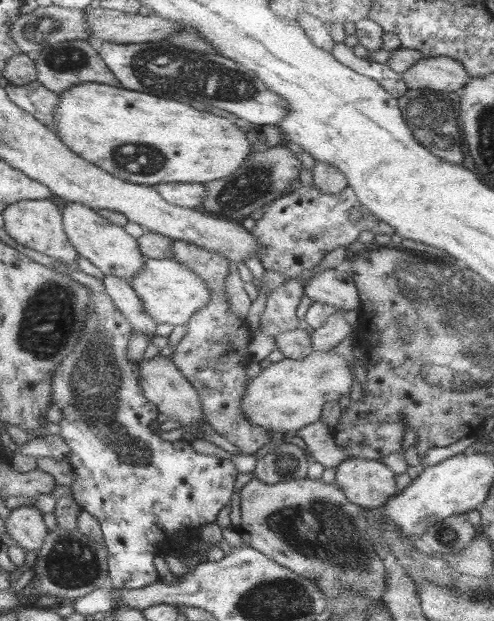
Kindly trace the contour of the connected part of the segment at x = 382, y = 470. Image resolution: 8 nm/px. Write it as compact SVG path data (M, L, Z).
M351 457L337 466L335 478L349 502L374 510L396 494L395 476L381 461Z

